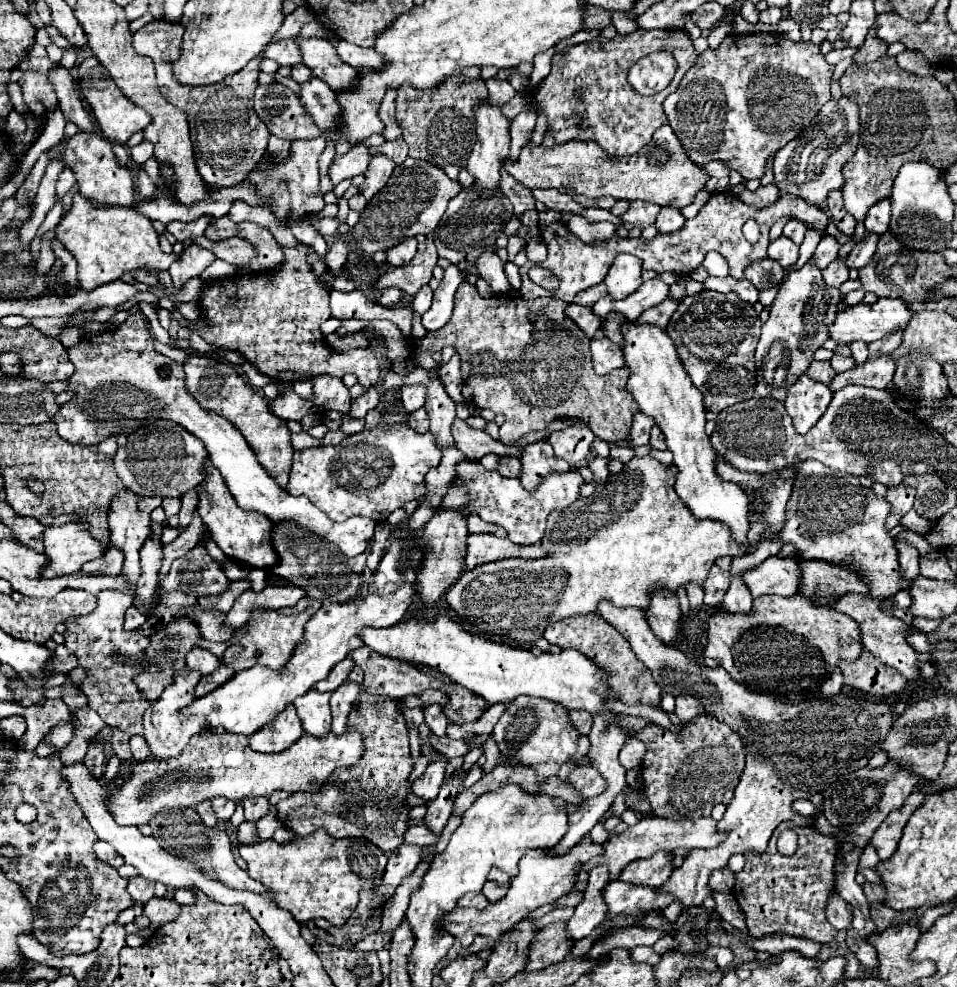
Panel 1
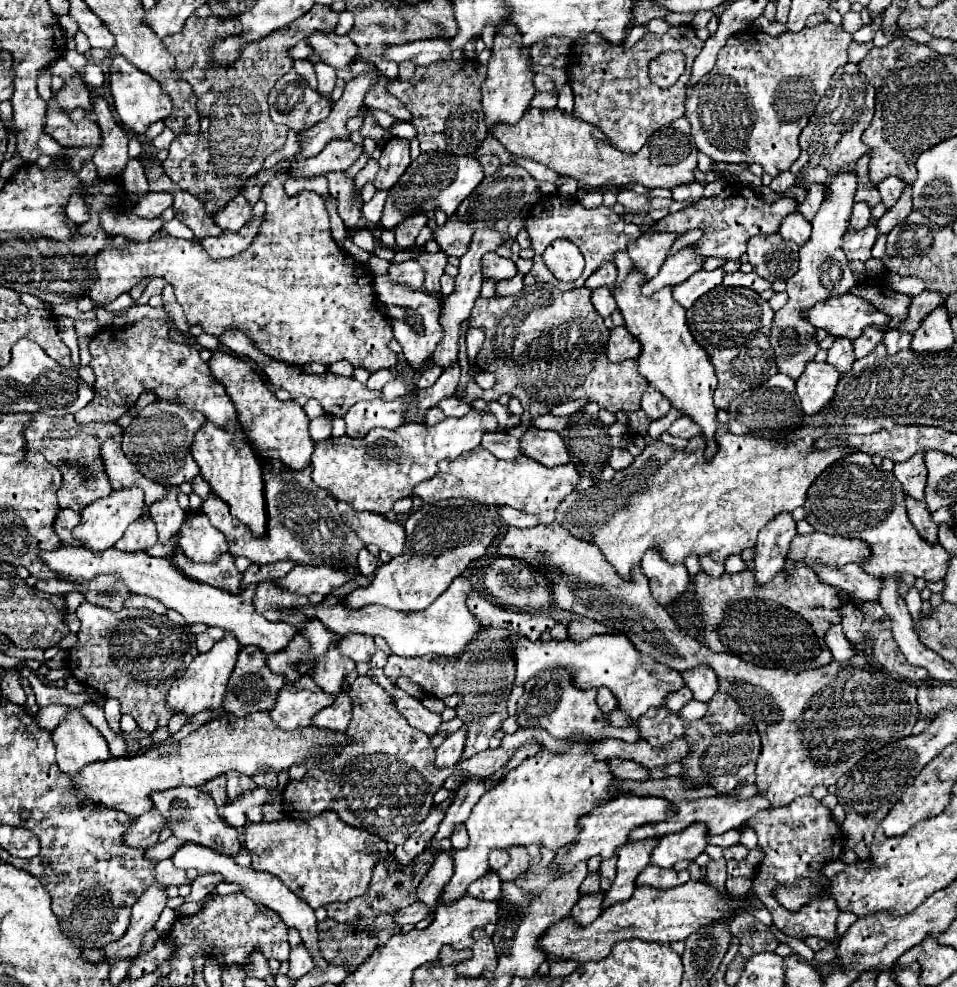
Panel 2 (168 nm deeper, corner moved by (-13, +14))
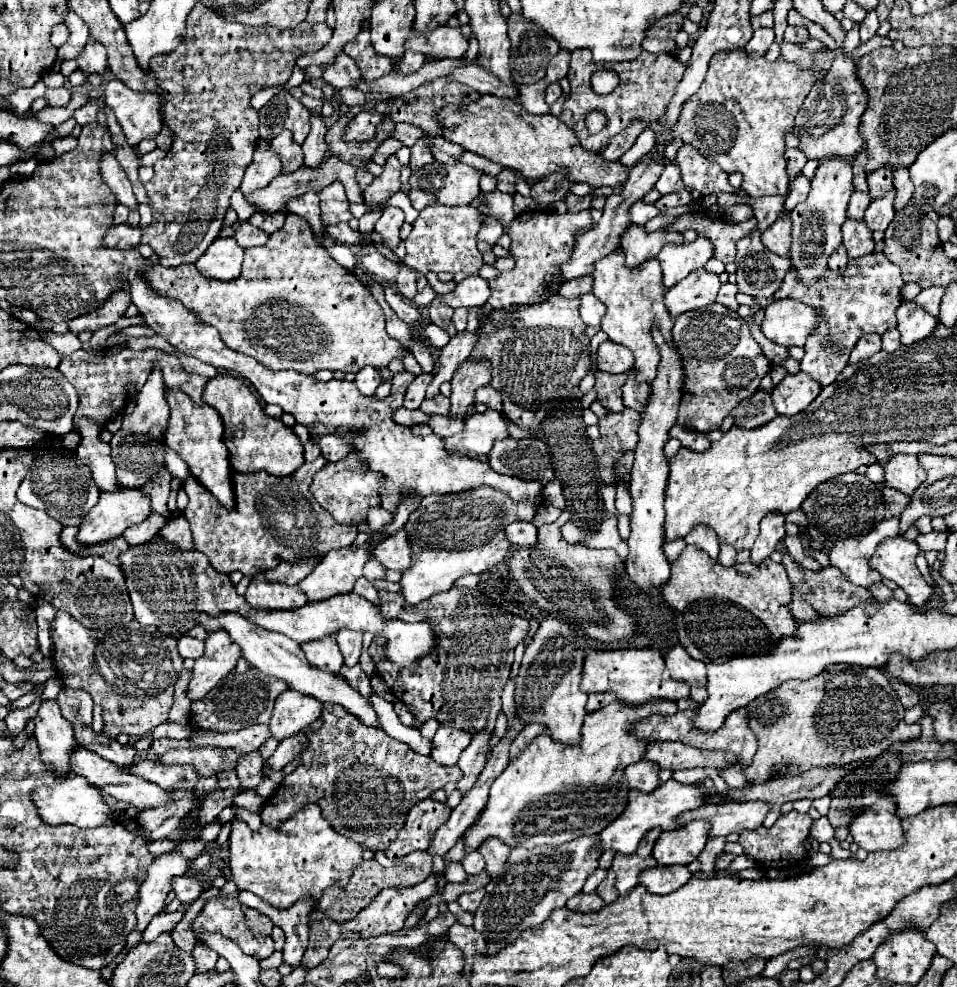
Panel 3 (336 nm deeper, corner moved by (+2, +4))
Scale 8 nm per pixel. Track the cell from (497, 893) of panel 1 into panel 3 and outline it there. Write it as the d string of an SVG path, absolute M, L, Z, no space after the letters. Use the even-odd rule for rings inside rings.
M490 838L488 842L484 842L484 846L480 846L478 852L486 860L486 872L494 878L494 876L498 876L502 872L504 862L506 862L506 858L510 854L510 848L504 846L504 842L496 842L496 838Z

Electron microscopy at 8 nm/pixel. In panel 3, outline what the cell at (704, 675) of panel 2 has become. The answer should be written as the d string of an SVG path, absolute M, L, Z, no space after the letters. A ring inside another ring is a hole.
M676 644L666 654L666 668L670 670L672 678L688 682L692 686L692 700L702 704L708 698L706 692L706 664L688 656L682 644Z

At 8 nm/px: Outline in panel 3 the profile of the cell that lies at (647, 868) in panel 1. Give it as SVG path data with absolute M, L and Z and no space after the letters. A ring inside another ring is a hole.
M692 820L686 826L662 832L654 844L654 858L658 866L690 864L694 862L708 840L708 820Z

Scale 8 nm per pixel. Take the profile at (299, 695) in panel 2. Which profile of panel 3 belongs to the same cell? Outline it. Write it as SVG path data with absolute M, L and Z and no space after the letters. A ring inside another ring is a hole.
M286 690L280 694L274 706L274 714L270 720L272 736L284 740L320 718L322 702L316 702L312 696L304 696L296 690Z

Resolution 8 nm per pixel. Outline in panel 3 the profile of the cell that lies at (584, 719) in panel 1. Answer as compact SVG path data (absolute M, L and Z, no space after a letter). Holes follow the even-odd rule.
M604 692L604 694L590 694L588 696L588 704L586 704L586 710L592 712L592 710L598 710L598 708L604 708L608 706L610 702L614 702L616 696L612 692Z

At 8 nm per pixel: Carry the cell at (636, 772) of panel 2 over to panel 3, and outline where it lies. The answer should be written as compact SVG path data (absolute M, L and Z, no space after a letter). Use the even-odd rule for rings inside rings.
M642 760L642 762L636 762L636 764L628 766L624 770L624 776L626 776L626 784L630 788L640 790L640 792L652 792L660 784L658 772L660 772L660 768L658 768L656 762Z

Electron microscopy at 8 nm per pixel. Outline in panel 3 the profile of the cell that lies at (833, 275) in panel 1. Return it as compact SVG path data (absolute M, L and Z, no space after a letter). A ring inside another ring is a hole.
M846 218L842 226L842 234L844 234L842 244L848 250L848 258L858 258L858 256L874 252L874 238L868 226L864 226L864 220L854 222L852 218Z

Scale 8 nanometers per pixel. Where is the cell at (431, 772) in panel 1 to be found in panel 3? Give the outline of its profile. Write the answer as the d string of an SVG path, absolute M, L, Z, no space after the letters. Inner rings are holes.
M440 726L434 736L432 760L444 766L452 766L458 762L462 750L468 748L472 734L464 734L464 730L456 730L452 726Z

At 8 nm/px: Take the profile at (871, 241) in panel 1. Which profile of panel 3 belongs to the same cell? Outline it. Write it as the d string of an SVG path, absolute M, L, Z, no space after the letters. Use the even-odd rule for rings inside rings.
M906 166L894 170L894 188L896 188L896 210L902 210L912 198L912 180Z

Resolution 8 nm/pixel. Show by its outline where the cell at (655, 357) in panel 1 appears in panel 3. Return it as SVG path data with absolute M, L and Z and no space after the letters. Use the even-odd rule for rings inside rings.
M614 250L610 256L596 262L594 272L594 296L606 304L606 316L602 318L602 330L608 334L612 342L618 342L626 346L634 354L634 370L640 382L652 382L656 378L656 368L660 362L658 346L652 338L652 326L654 322L662 330L664 338L672 340L672 326L674 320L668 314L668 308L664 306L664 286L662 286L662 274L660 274L660 262L658 258L650 258L648 262L628 268L624 264L624 250Z

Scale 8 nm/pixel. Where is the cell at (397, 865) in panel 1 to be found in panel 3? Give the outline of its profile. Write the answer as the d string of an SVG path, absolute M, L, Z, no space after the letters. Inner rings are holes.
M432 798L418 802L408 810L408 820L404 822L404 830L396 836L396 842L384 850L384 854L390 860L402 858L414 850L426 850L428 842L432 842L432 834L448 820L448 814L452 808L448 808L442 802L436 802Z

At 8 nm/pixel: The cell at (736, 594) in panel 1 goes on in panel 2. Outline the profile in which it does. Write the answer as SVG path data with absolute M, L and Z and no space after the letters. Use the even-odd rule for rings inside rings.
M779 514L775 516L761 532L755 546L755 558L753 558L753 576L757 584L765 584L775 578L785 566L791 540L795 538L795 520L791 514Z

